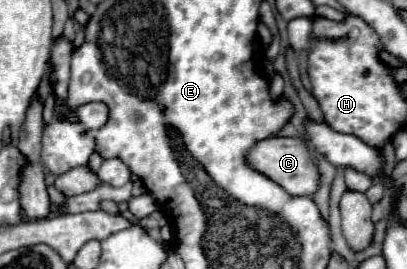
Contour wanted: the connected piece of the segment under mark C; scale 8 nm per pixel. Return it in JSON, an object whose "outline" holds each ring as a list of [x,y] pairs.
{"outline":[[[275,136],[275,138],[261,140],[249,152],[247,160],[249,160],[249,164],[255,170],[259,170],[261,174],[265,174],[271,180],[275,180],[281,188],[285,188],[293,196],[311,196],[319,188],[319,182],[321,182],[319,168],[311,160],[309,148],[307,148],[307,144],[301,138],[281,138],[281,136]]]}

